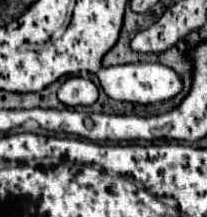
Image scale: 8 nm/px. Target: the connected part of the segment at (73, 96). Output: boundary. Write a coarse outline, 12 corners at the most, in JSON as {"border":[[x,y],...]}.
{"border":[[71,76],[59,88],[61,102],[93,104],[99,90],[89,78]]}

